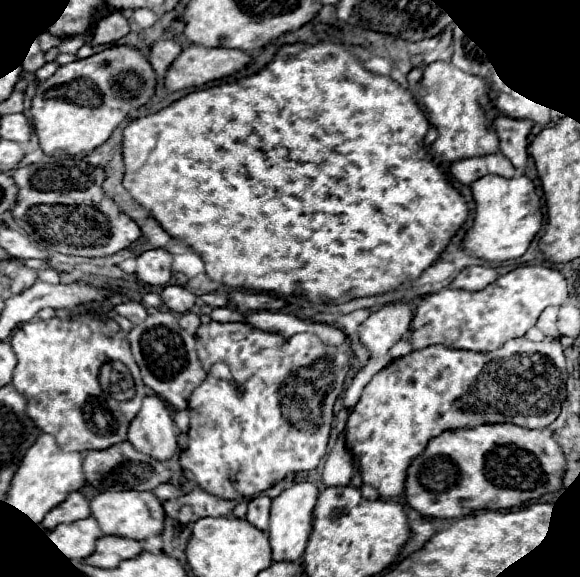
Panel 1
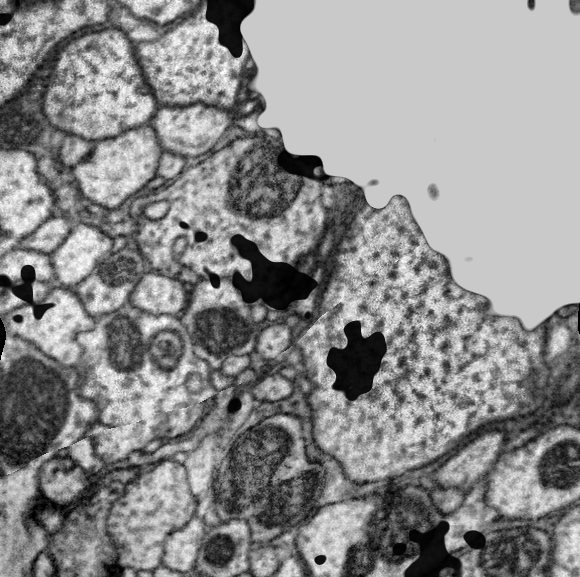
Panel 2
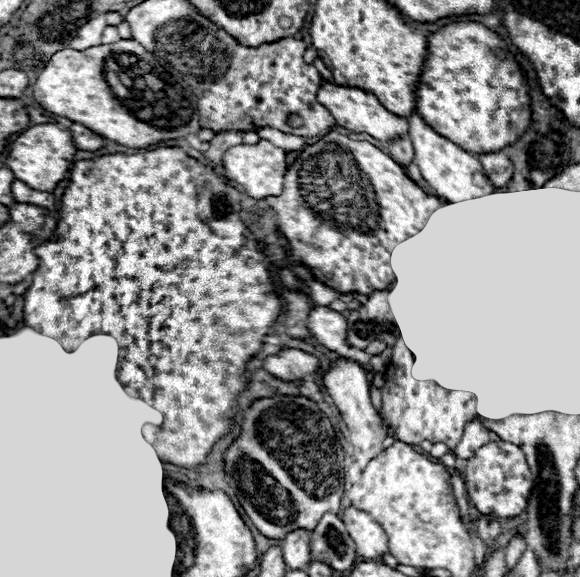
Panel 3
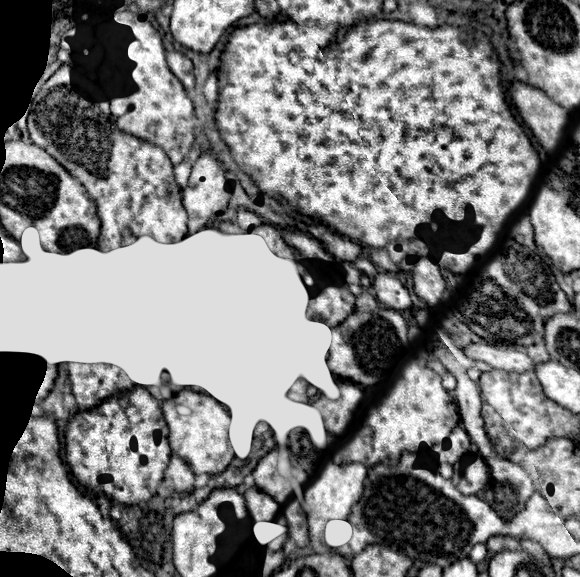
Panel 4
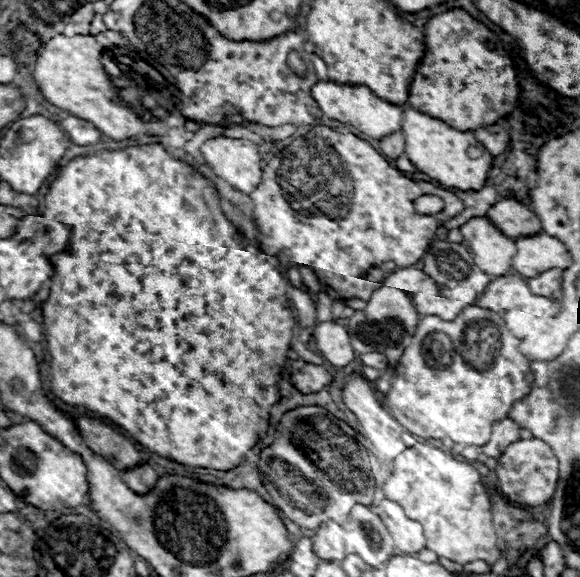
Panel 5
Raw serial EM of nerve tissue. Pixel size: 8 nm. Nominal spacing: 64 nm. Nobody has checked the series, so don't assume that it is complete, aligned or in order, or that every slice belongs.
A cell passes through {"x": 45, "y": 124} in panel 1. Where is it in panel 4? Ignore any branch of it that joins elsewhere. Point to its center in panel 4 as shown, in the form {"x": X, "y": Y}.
{"x": 578, "y": 217}

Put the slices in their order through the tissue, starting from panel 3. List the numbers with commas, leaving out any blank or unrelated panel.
3, 5, 2, 4, 1

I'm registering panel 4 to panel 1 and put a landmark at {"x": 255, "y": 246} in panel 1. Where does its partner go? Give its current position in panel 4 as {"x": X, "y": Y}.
{"x": 363, "y": 195}

